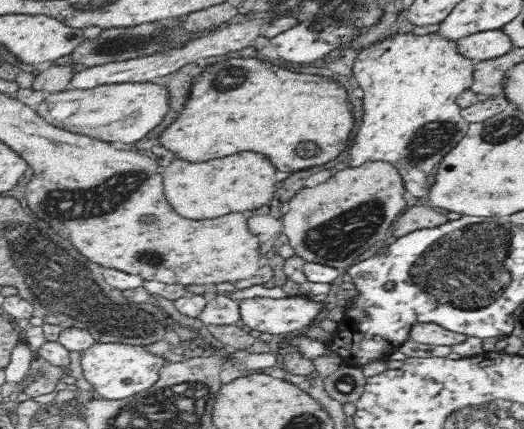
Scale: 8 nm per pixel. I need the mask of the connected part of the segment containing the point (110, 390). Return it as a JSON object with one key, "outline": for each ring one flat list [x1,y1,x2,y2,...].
{"outline":[[95,342,95,345,81,352,79,361,82,374,90,383,92,390,97,393,99,398,107,400,121,400,131,397,136,393,141,393,157,383,159,370,168,362,157,355,152,355,143,346,123,345,121,342]]}

